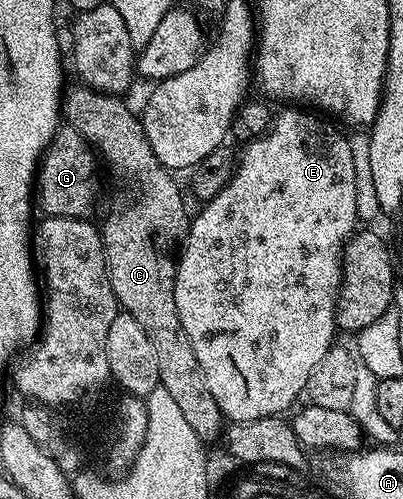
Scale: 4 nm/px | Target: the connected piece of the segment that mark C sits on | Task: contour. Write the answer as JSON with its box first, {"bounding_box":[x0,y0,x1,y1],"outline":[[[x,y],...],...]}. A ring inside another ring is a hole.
{"bounding_box":[65,88,224,443],"outline":[[[77,88],[65,94],[65,120],[84,135],[118,184],[106,213],[106,222],[100,225],[112,291],[119,306],[132,315],[132,319],[140,323],[144,335],[148,335],[156,351],[158,384],[180,406],[188,427],[192,427],[204,443],[211,443],[217,437],[219,440],[224,433],[224,418],[216,399],[212,399],[212,391],[208,391],[208,383],[204,383],[204,375],[200,375],[196,351],[192,351],[192,343],[188,343],[188,335],[184,335],[176,311],[176,254],[180,239],[186,236],[188,213],[186,217],[186,205],[174,182],[175,174],[156,159],[144,135],[139,114],[135,110],[133,113],[121,96]]]}

